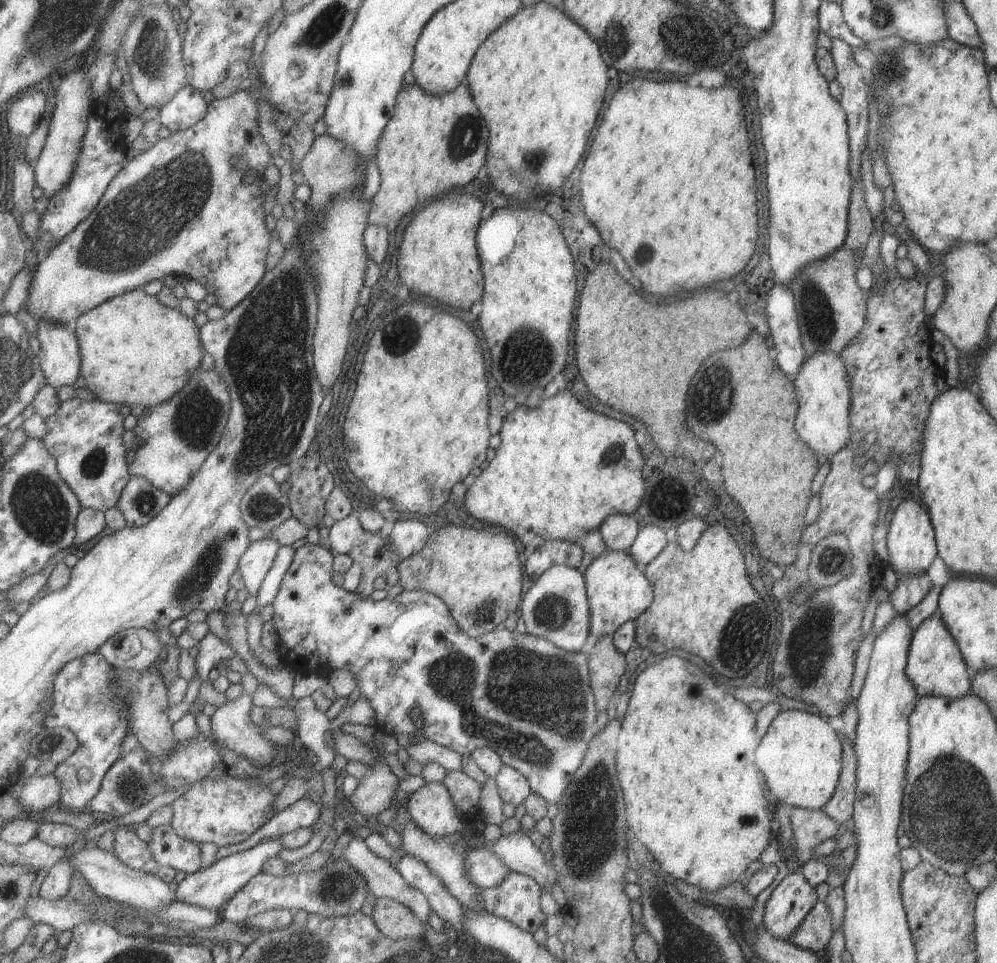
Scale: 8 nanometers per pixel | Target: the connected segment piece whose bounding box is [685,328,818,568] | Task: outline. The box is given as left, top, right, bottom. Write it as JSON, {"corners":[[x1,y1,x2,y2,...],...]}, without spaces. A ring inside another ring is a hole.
{"corners":[[755,331,749,338,733,350,713,352,693,374,685,406,687,406,687,426,689,430,707,442,711,442,723,456,723,490,727,498,733,498,747,518,754,533,754,544,758,547,762,561,771,560,775,568,793,564,797,558,797,544,801,531,806,527,803,518,811,497,811,480,817,472,817,456,796,434,794,422,798,412,798,400,792,379,775,364,767,350,770,343]]}

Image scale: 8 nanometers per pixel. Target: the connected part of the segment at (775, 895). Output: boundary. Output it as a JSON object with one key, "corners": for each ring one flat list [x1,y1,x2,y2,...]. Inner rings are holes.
{"corners":[[800,871,787,873,773,888,762,918,765,930,781,940,787,940,817,902,815,887,811,886]]}

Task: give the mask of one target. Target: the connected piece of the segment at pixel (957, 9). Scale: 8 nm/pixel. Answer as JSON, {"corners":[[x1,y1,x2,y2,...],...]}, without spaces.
{"corners":[[960,2,943,3,943,14,947,22,947,34,951,40,971,48,981,49,977,29]]}

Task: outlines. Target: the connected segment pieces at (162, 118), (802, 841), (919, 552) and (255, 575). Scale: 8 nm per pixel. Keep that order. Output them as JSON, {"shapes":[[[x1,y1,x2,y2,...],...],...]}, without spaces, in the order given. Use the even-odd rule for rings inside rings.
{"shapes":[[[187,83,159,111,158,120,171,132,187,130,207,116,209,107,210,104,203,98,201,91]],[[793,807,789,812,792,843,797,860,804,863,813,856,816,846,837,834,839,824,829,818,822,809,807,810]],[[905,494,891,516,887,527,886,545,889,560,886,566,895,573,895,576,919,576,925,574,936,557,934,531,931,526,927,509,919,502,910,500]],[[267,534,265,538,253,541,249,550,245,552,245,556,241,558,238,572,242,575,244,586,249,595,253,596,259,592,281,546,275,538,271,538]]]}

